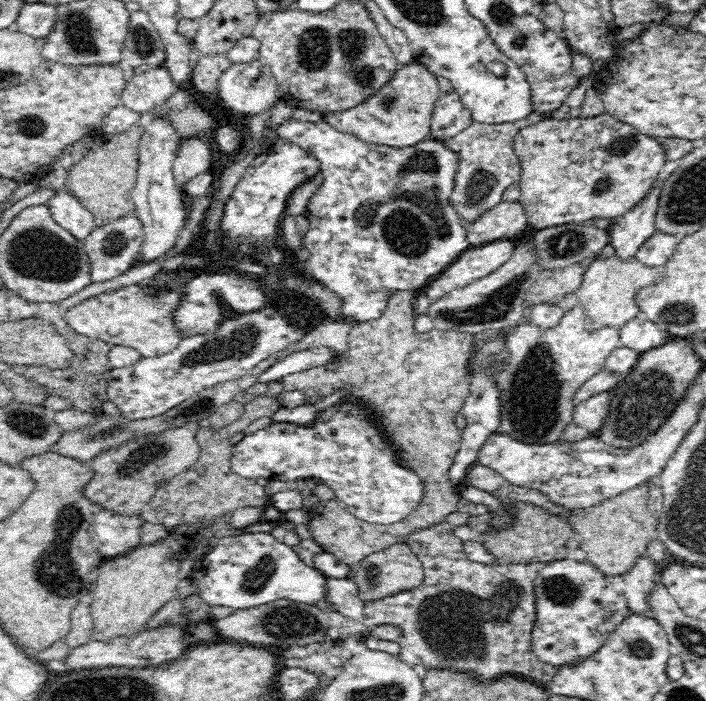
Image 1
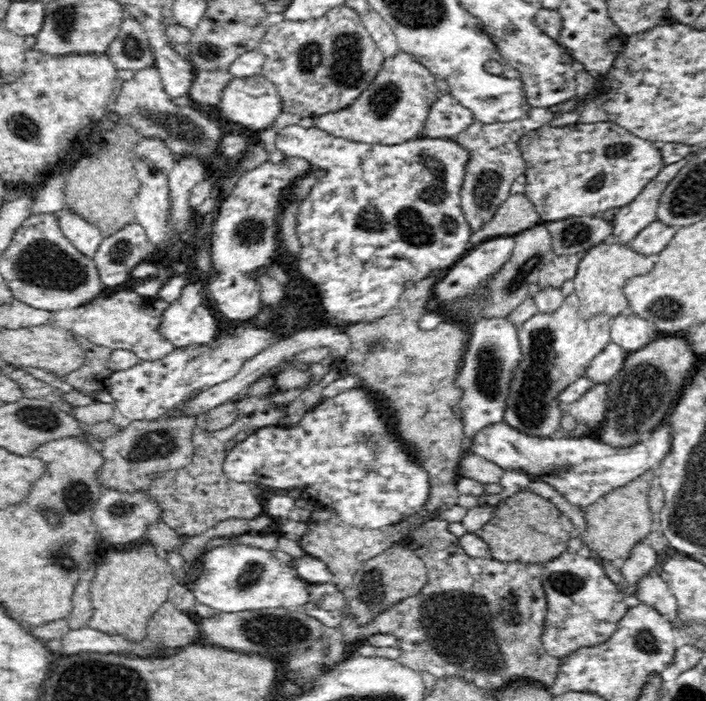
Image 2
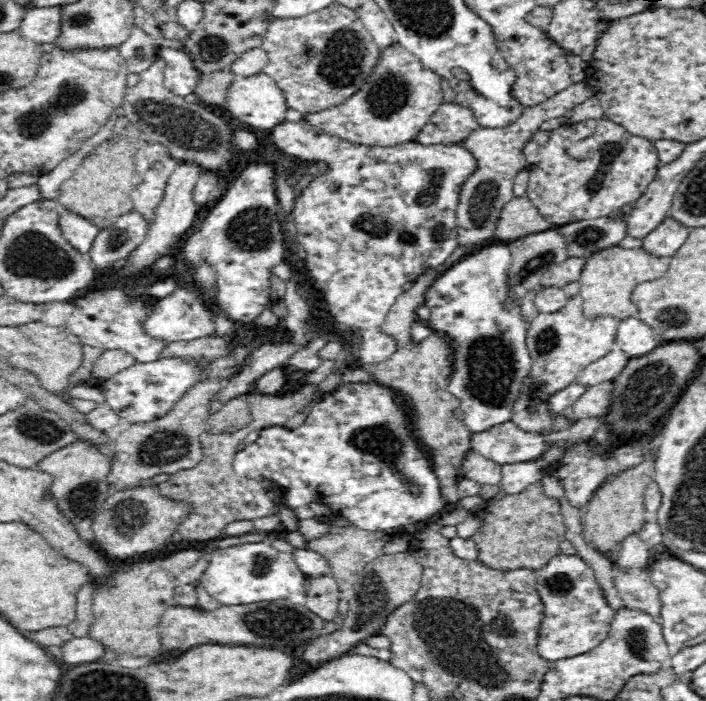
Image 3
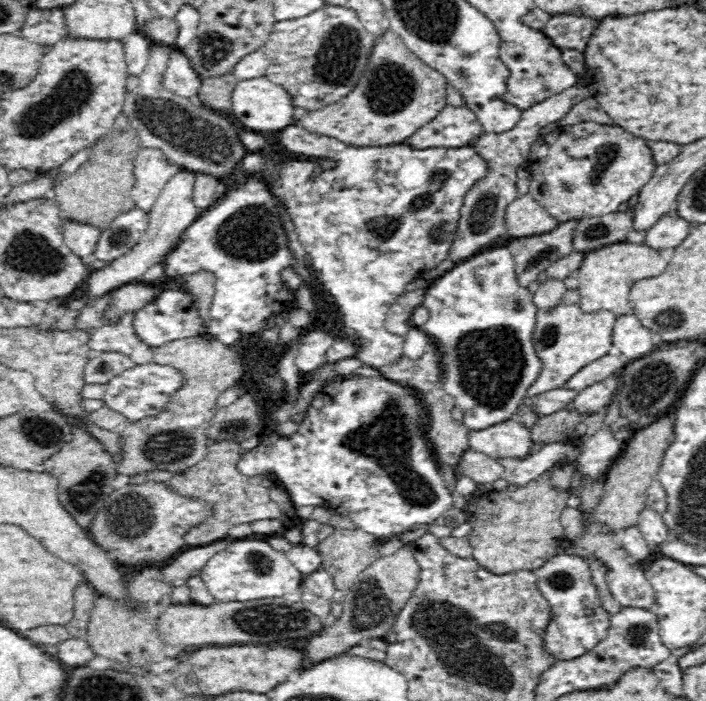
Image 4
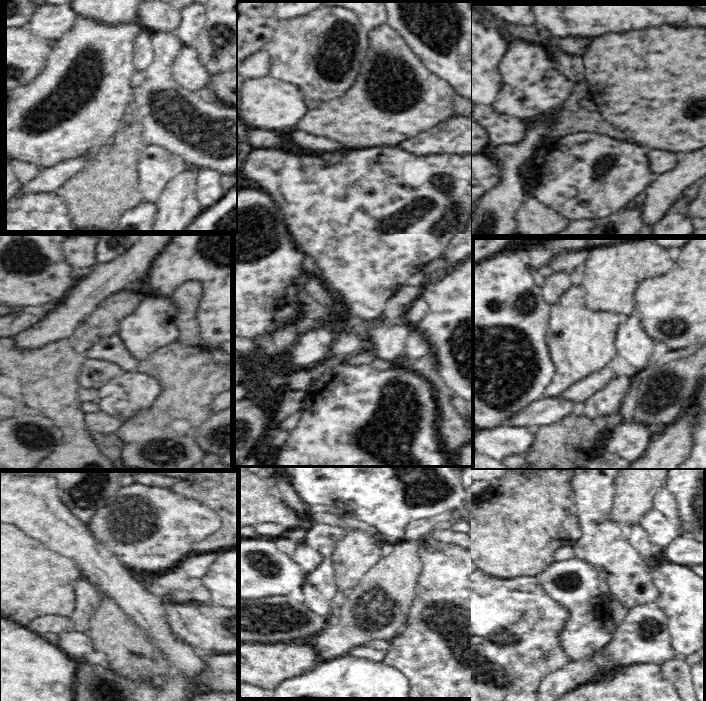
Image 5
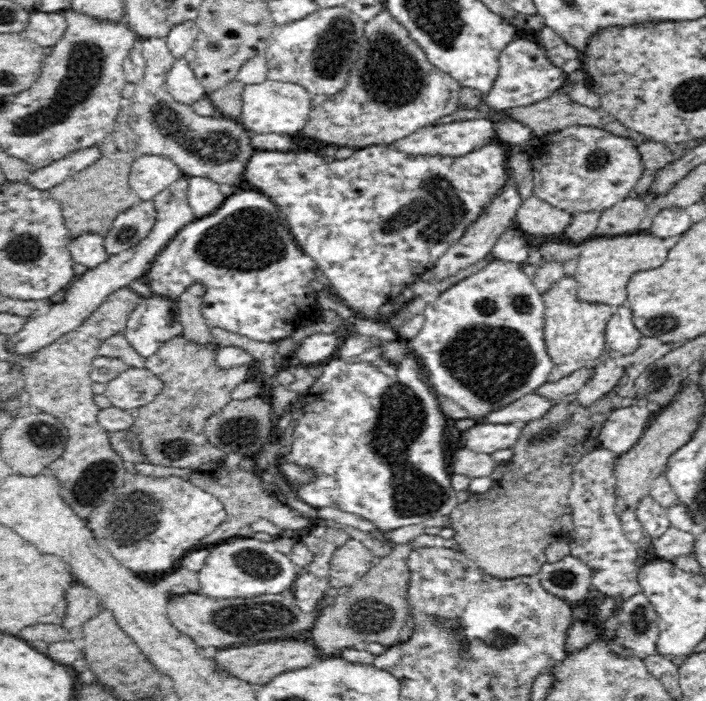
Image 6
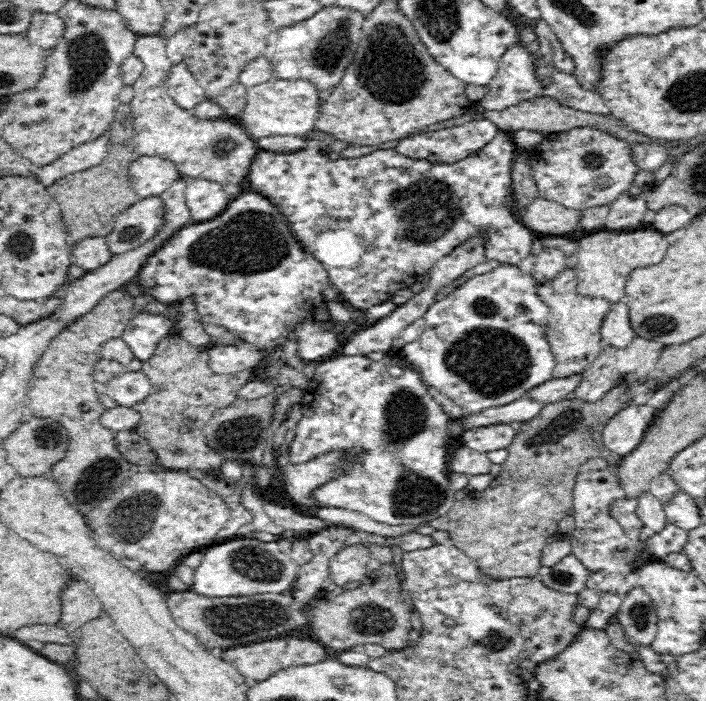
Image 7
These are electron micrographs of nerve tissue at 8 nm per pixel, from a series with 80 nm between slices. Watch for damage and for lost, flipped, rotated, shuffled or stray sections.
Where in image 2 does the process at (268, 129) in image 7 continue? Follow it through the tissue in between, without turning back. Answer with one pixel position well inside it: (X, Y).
(254, 102)

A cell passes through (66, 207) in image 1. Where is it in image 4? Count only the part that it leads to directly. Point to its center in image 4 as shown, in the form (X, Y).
(83, 239)

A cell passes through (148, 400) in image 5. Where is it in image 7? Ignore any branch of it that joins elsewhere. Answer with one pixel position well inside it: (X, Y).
(126, 389)

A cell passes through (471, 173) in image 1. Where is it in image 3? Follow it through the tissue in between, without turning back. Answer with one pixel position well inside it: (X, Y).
(500, 154)

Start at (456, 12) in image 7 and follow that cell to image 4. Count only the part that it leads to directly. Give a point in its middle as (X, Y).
(429, 12)

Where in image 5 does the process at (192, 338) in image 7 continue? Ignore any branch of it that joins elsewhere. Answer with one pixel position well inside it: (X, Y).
(187, 298)

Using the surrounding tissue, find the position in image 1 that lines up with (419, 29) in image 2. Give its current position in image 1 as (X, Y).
(428, 30)

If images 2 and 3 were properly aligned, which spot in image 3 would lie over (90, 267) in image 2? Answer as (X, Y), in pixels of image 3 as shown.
(82, 258)

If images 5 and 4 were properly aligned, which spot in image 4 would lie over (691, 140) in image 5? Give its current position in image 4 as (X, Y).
(688, 132)

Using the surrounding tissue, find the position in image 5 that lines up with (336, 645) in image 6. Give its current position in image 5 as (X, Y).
(342, 645)

